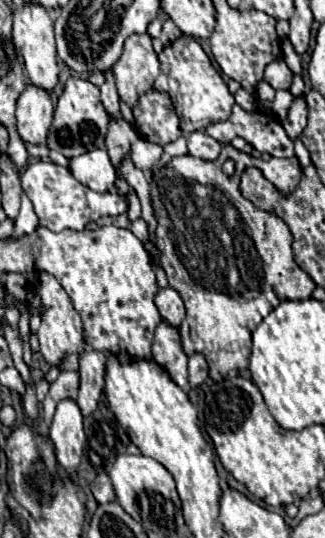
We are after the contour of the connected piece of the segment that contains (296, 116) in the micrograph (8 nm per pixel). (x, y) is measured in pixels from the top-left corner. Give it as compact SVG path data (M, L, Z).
M297 96L293 98L287 120L283 120L283 128L289 134L289 138L295 140L297 136L301 136L305 124L307 124L307 102L305 102L305 96Z

